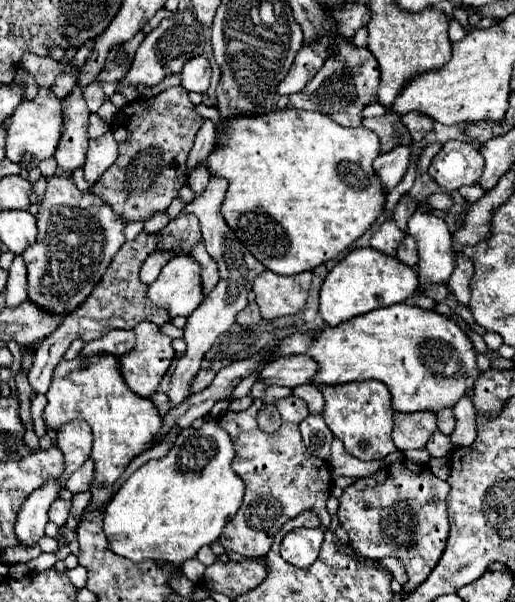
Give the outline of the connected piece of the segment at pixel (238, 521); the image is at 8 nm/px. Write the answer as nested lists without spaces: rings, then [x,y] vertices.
[[[293,394],[277,400],[277,408],[283,418],[283,424],[273,434],[267,434],[257,426],[255,418],[259,408],[261,408],[261,400],[255,400],[253,406],[243,412],[229,410],[223,416],[219,416],[219,424],[229,432],[235,446],[233,470],[245,482],[243,504],[239,512],[233,516],[233,520],[225,526],[219,542],[227,552],[233,550],[241,556],[253,556],[253,558],[263,558],[269,552],[273,538],[281,530],[281,526],[289,518],[295,518],[305,508],[313,508],[319,514],[321,526],[327,528],[331,522],[331,514],[327,512],[325,504],[327,498],[331,496],[331,486],[333,486],[327,462],[319,460],[317,456],[311,456],[303,446],[299,434],[299,422],[309,416],[309,408],[305,400]]]

